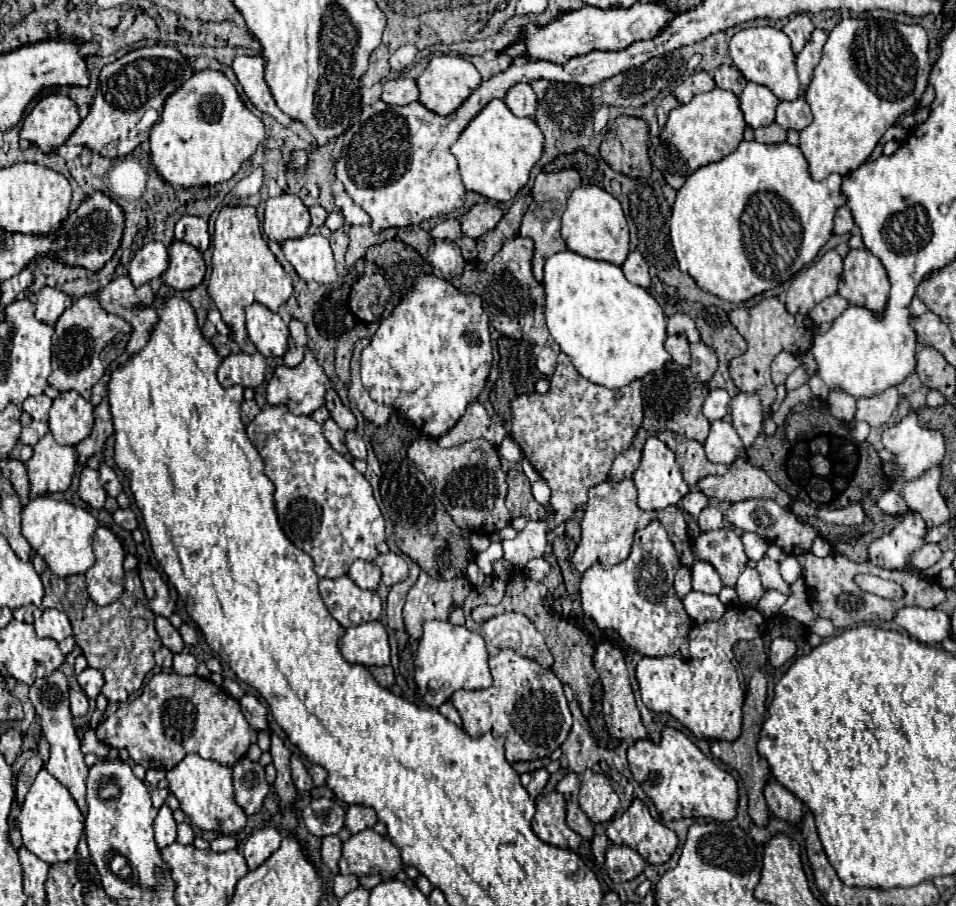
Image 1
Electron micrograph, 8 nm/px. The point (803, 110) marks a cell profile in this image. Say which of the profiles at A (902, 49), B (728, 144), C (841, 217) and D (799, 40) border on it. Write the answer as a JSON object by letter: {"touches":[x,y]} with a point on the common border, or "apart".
{"A":{"touches":[810,111]},"B":"apart","C":"apart","D":"apart"}

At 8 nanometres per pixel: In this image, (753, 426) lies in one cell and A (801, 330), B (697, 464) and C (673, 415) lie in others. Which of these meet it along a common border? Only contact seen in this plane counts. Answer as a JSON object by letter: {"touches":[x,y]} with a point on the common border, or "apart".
{"A":{"touches":[759,400]},"B":"apart","C":"apart"}

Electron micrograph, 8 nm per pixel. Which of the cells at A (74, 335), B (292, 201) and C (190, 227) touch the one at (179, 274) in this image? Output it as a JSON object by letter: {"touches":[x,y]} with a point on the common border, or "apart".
{"A":"apart","B":"apart","C":{"touches":[189,244]}}

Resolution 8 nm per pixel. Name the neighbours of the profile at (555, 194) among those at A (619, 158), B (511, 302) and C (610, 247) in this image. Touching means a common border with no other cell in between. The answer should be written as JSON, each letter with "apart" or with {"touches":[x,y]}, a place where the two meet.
{"A":"apart","B":{"touches":[532,256]},"C":{"touches":[562,214]}}

